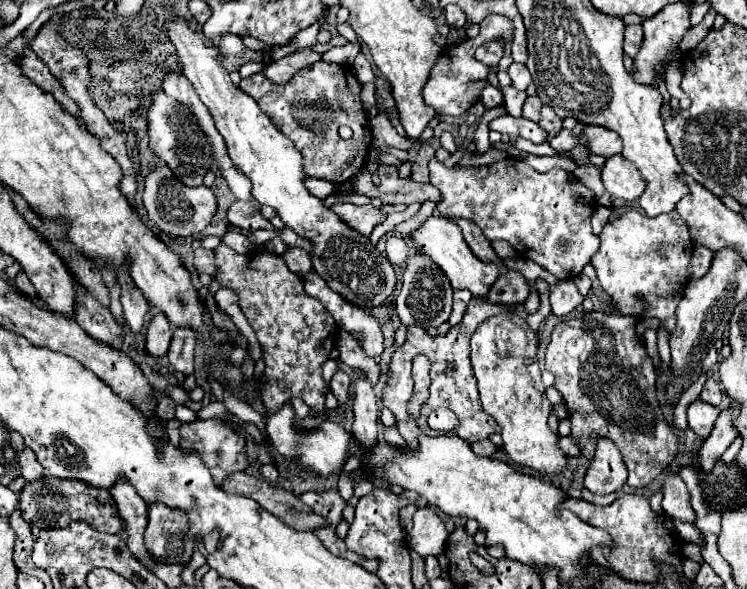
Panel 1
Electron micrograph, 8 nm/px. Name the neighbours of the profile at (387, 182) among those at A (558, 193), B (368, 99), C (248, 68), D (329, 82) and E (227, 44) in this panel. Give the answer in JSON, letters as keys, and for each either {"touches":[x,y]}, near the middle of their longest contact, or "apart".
{"A":{"touches":[439,190]},"B":"apart","C":"apart","D":{"touches":[356,174]},"E":"apart"}

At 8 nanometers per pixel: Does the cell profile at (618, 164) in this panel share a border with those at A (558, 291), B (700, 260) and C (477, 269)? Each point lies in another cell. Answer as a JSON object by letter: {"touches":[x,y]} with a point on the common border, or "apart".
{"A":"apart","B":"apart","C":"apart"}

